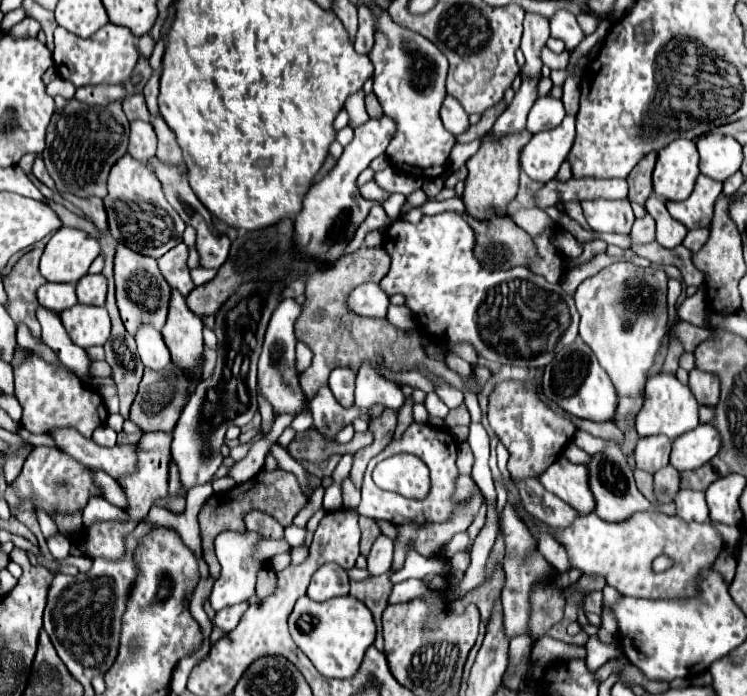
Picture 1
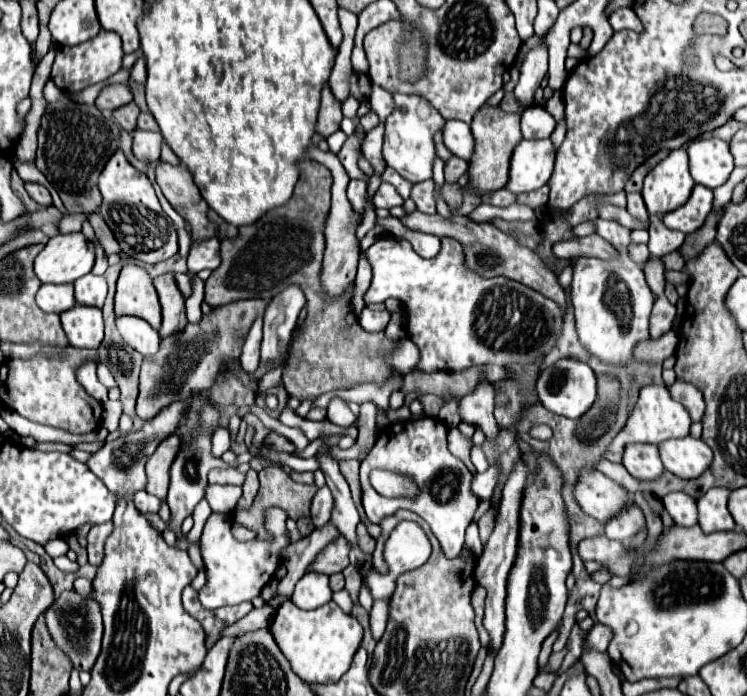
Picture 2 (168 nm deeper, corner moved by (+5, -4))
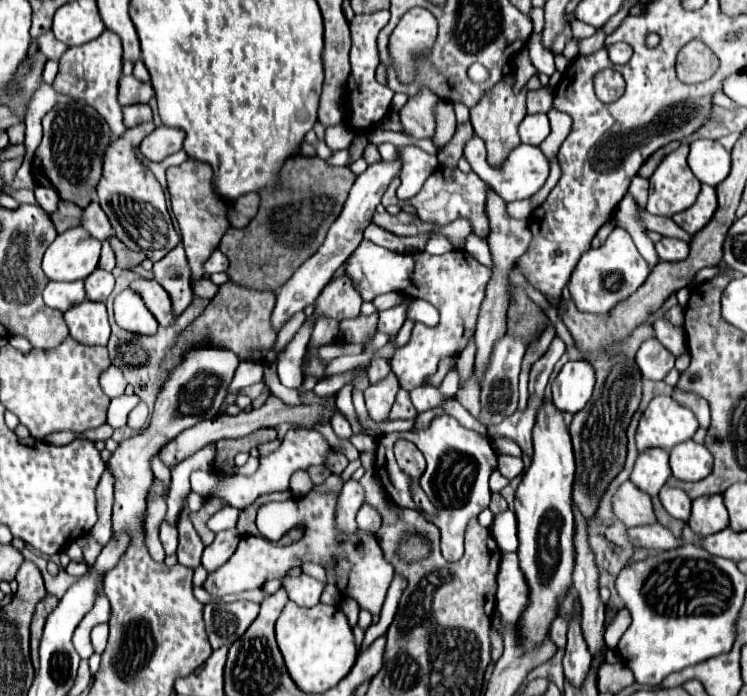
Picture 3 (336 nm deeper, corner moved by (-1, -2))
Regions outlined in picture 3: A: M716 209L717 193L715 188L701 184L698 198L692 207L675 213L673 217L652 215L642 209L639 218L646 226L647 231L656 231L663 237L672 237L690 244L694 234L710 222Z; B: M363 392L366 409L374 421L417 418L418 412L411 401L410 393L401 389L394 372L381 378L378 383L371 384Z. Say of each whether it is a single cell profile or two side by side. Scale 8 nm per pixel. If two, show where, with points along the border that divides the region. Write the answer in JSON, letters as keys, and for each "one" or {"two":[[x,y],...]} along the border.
{"A":{"two":[[670,218],[681,227],[692,236]]},"B":{"two":[[400,388],[395,394],[394,401],[388,410],[388,419]]}}

